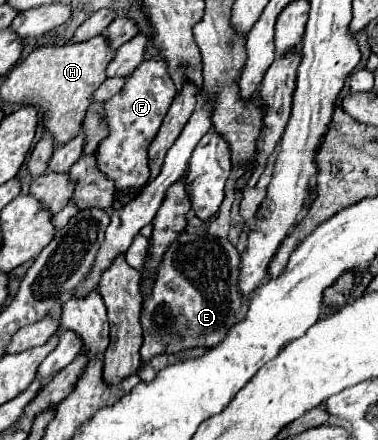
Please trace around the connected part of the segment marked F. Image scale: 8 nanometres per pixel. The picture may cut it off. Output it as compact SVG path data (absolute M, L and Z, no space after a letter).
M151 58L145 60L141 66L137 66L135 72L127 76L123 90L105 102L105 120L107 120L109 136L105 136L99 142L95 158L97 158L99 172L115 182L117 192L139 190L147 184L151 176L147 150L155 134L159 132L159 126L175 94L177 88L169 76L167 62Z

